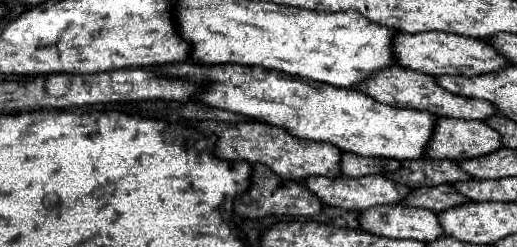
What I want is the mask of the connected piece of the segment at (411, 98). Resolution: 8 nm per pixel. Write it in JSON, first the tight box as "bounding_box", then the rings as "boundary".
{"bounding_box":[356,65,498,119],"boundary":[[[394,65],[394,69],[384,69],[382,73],[374,73],[374,77],[362,81],[362,85],[358,85],[356,89],[366,93],[366,95],[370,95],[370,97],[374,97],[380,103],[386,103],[386,105],[392,105],[392,107],[410,107],[410,109],[418,109],[418,111],[428,111],[428,113],[438,115],[438,117],[486,119],[486,117],[498,113],[488,101],[468,99],[468,97],[460,97],[460,95],[448,93],[446,89],[436,85],[434,77],[418,73],[418,71],[402,69],[398,65]]]}

